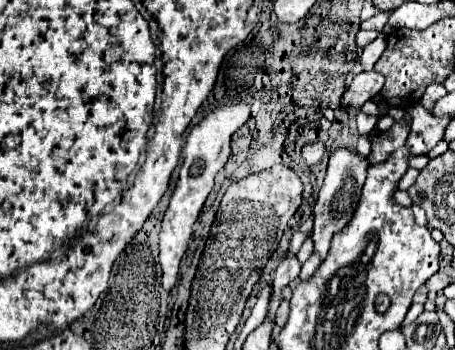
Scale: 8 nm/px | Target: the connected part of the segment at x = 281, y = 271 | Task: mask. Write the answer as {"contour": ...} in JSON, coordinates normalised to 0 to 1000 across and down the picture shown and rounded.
{"contour":[[[624,737],[620,754],[607,766],[602,794],[598,794],[598,840],[593,840],[593,869],[589,869],[589,914],[607,914],[611,874],[620,863],[620,823],[629,823],[642,800],[651,800],[659,783],[659,749],[651,737]]]}

